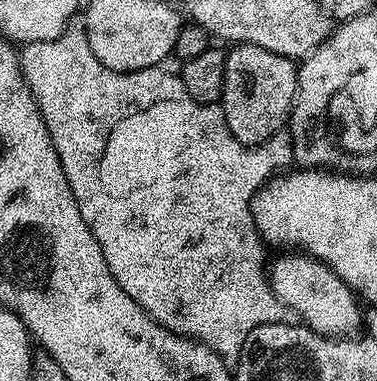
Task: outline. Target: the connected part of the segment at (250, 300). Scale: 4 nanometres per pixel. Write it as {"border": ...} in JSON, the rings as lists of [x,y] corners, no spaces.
{"border":[[[77,16],[69,22],[68,26],[58,40],[46,40],[45,42],[35,42],[34,44],[26,44],[19,47],[20,67],[22,68],[22,76],[26,80],[26,84],[30,88],[30,92],[34,96],[34,100],[40,109],[42,120],[46,124],[46,128],[50,132],[50,140],[54,140],[54,148],[58,152],[58,160],[62,160],[62,168],[66,172],[66,180],[70,184],[70,192],[74,192],[74,200],[78,200],[78,212],[82,212],[82,220],[86,220],[86,224],[90,228],[90,232],[94,236],[94,240],[98,240],[98,244],[102,248],[102,256],[106,260],[106,264],[110,268],[110,272],[114,276],[114,280],[118,280],[118,284],[122,288],[122,292],[126,292],[126,296],[130,296],[135,300],[140,307],[143,308],[148,315],[153,318],[160,326],[165,326],[167,330],[171,330],[174,334],[181,334],[184,338],[193,338],[196,342],[202,343],[203,346],[210,347],[215,354],[219,354],[225,362],[232,364],[239,359],[240,350],[244,347],[246,336],[250,336],[250,332],[254,332],[254,328],[258,328],[262,324],[274,324],[281,322],[282,324],[297,325],[298,316],[294,312],[294,308],[290,308],[286,303],[279,302],[276,299],[276,293],[272,290],[271,284],[268,282],[268,270],[266,269],[266,258],[264,262],[264,250],[266,251],[265,243],[262,241],[258,228],[254,224],[254,216],[252,215],[252,198],[260,189],[263,188],[264,183],[268,181],[269,177],[275,175],[277,172],[283,171],[287,162],[292,158],[292,131],[285,128],[274,132],[274,136],[270,136],[270,140],[266,140],[257,146],[243,146],[242,143],[230,132],[230,128],[226,124],[226,116],[224,115],[223,105],[220,104],[205,104],[197,102],[195,98],[190,96],[190,92],[186,92],[186,88],[182,84],[179,73],[172,74],[165,68],[160,66],[151,66],[145,70],[135,70],[134,72],[114,72],[110,68],[106,68],[94,56],[94,52],[90,48],[90,40],[84,31],[84,19]]]}

